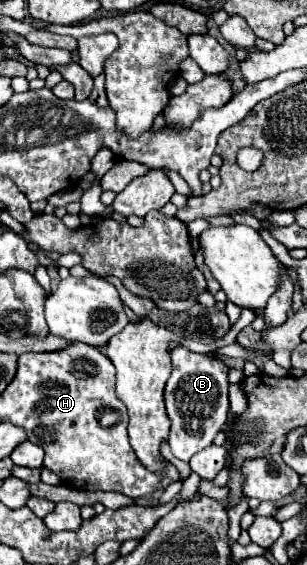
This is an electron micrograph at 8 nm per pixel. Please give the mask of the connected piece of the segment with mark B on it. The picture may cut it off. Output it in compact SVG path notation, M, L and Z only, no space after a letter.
M186 347L172 349L172 375L166 383L164 401L166 401L168 417L172 421L168 443L170 443L170 449L172 449L176 459L190 461L190 457L194 453L202 451L204 447L208 447L212 443L212 439L216 437L216 433L226 425L226 421L228 421L228 387L230 387L228 365L222 359L212 357L208 353L194 353Z

